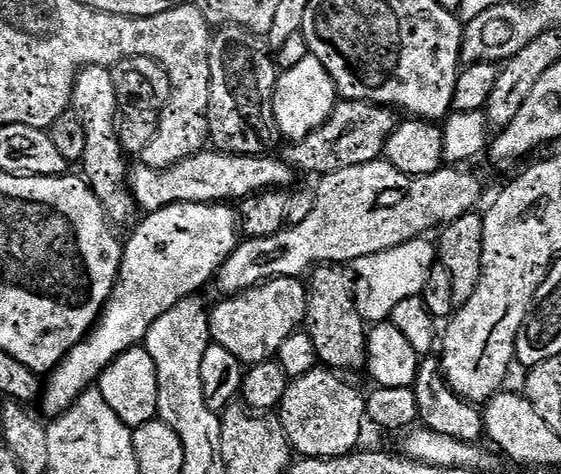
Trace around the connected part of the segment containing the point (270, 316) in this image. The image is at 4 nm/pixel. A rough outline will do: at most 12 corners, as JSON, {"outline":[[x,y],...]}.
{"outline":[[269,279],[219,301],[211,342],[255,365],[305,326],[308,288]]}

